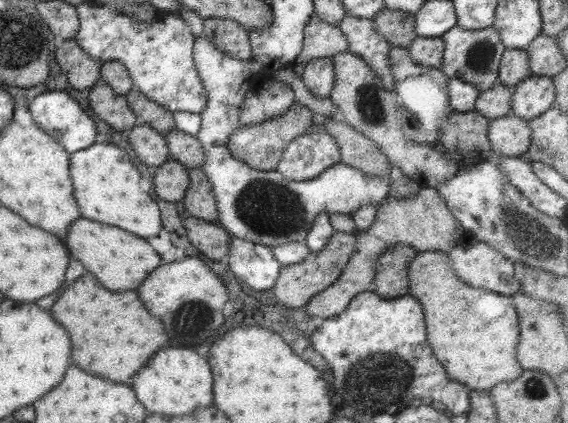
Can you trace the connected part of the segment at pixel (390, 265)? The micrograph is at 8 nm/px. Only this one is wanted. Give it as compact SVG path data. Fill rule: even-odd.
M396 244L388 247L374 263L371 291L383 299L396 299L408 295L408 264L416 257L417 251L411 245Z

